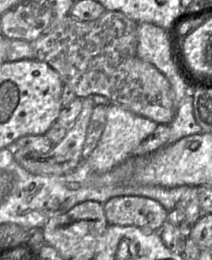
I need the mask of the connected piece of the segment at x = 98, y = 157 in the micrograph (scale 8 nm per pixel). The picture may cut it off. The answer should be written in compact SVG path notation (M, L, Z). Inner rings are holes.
M109 103L107 105L106 124L96 148L84 158L80 165L70 174L64 175L67 183L83 183L90 175L105 174L127 159L133 157L135 149L156 129L158 124L148 118Z

